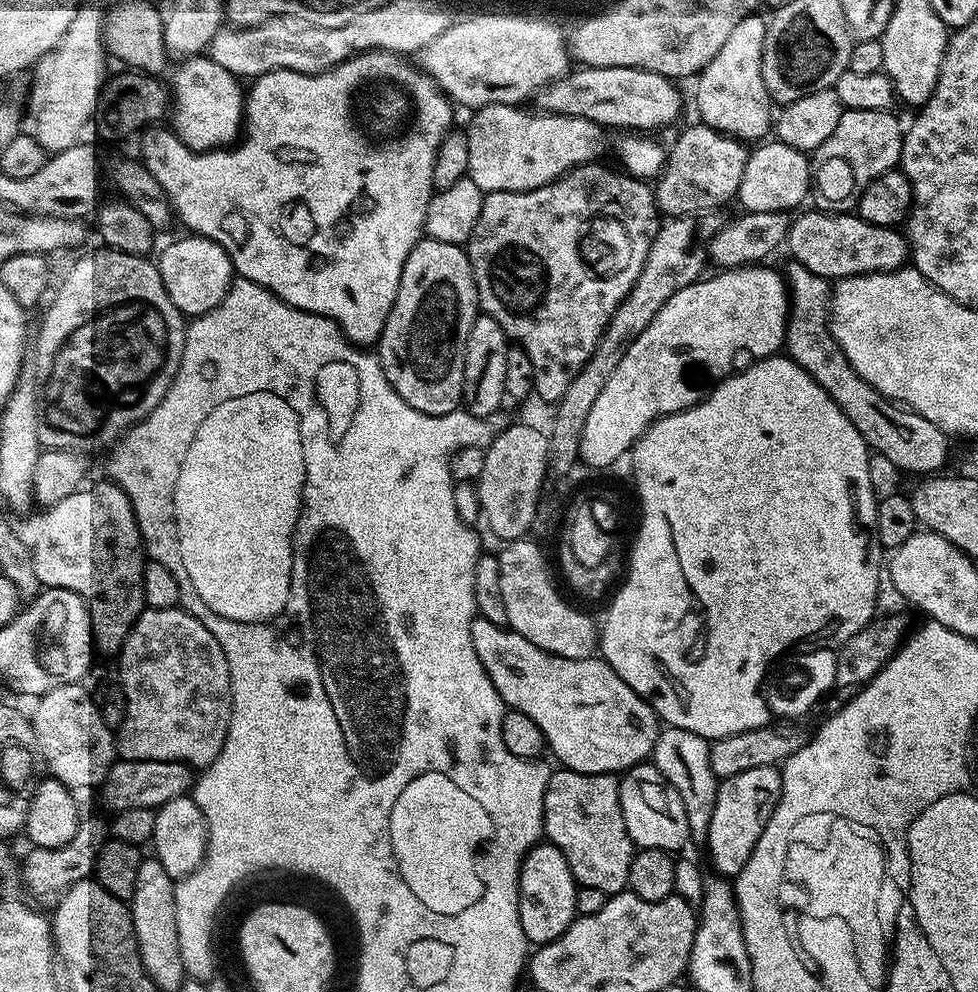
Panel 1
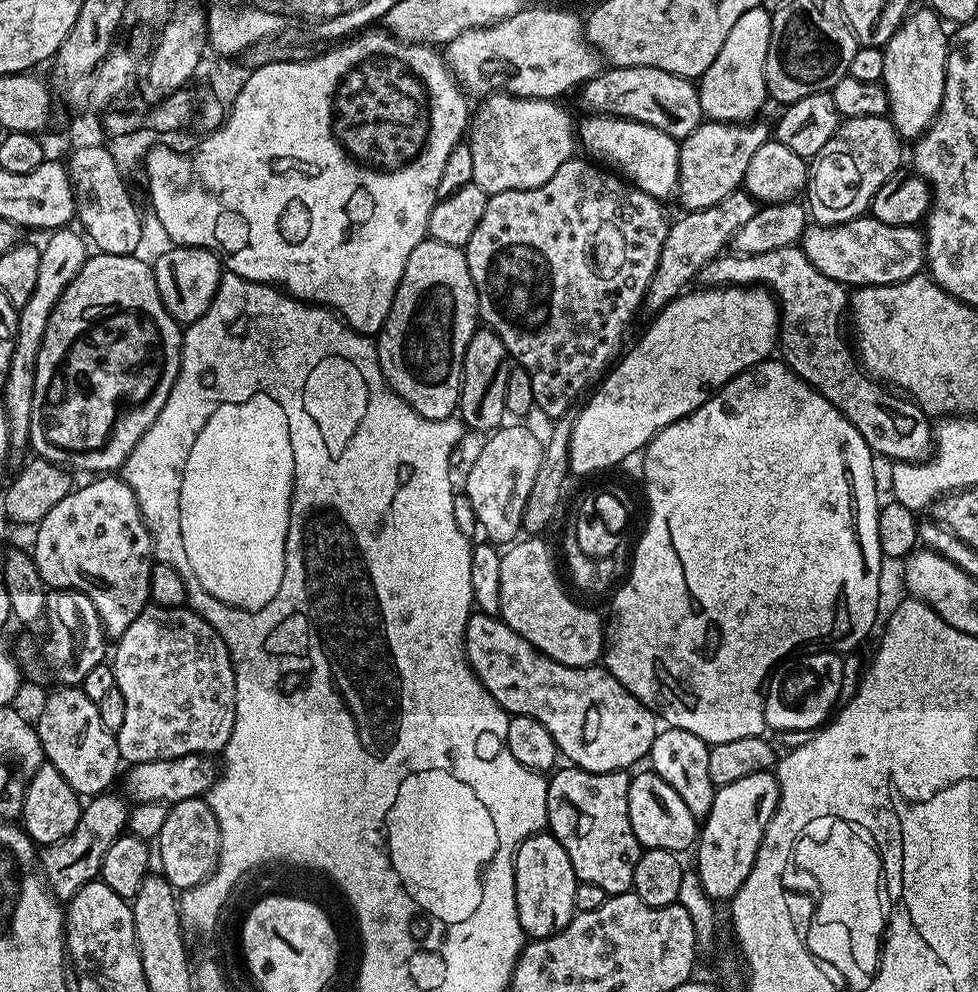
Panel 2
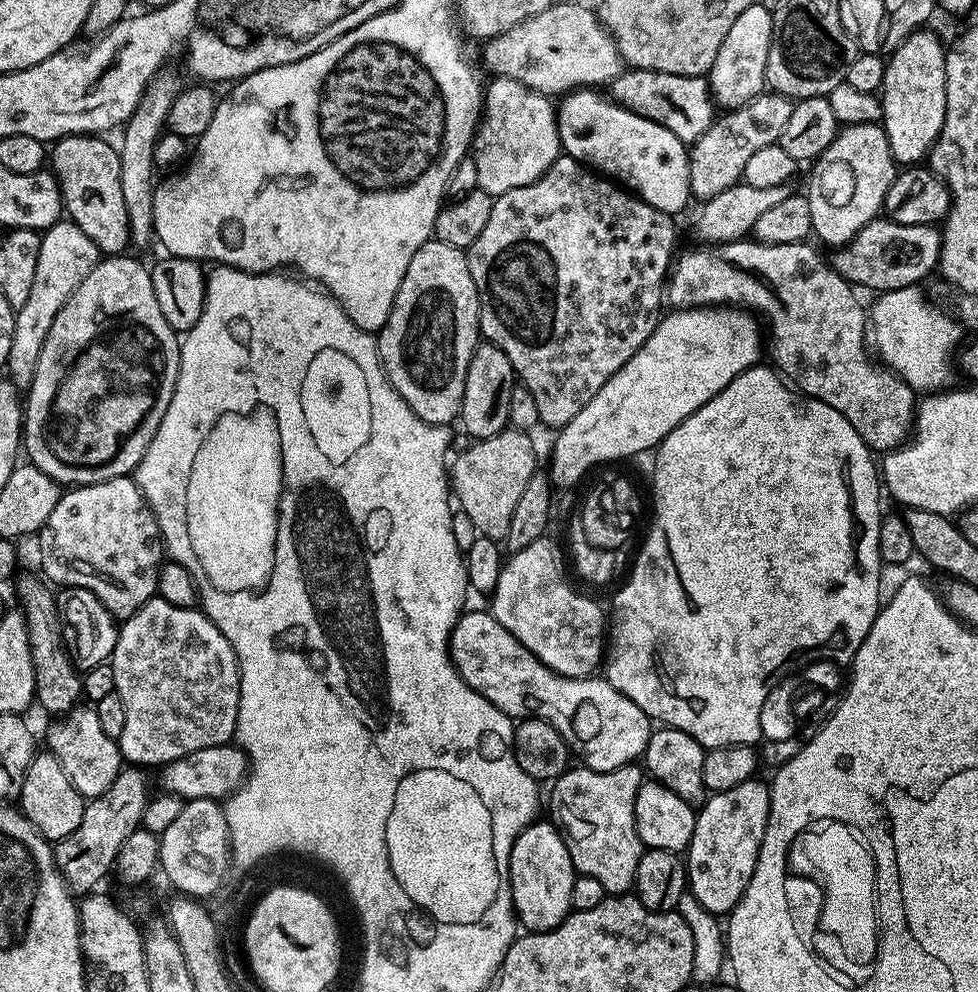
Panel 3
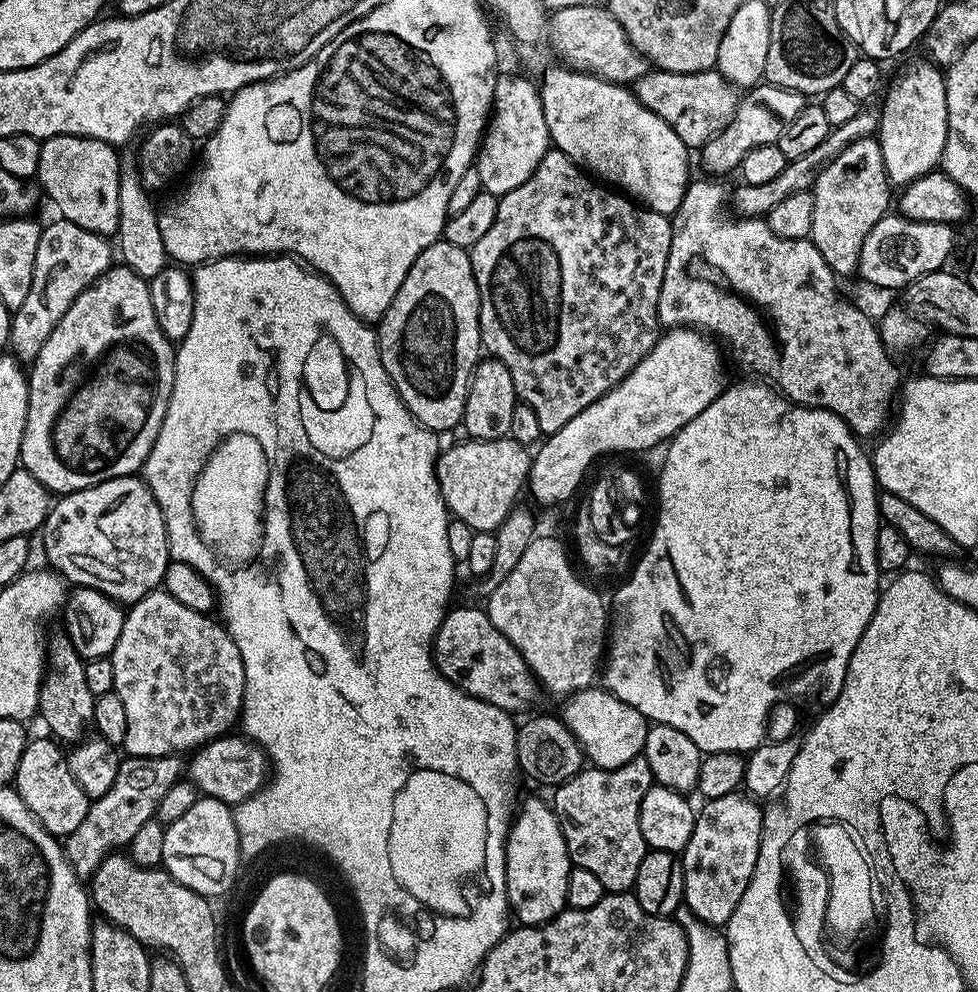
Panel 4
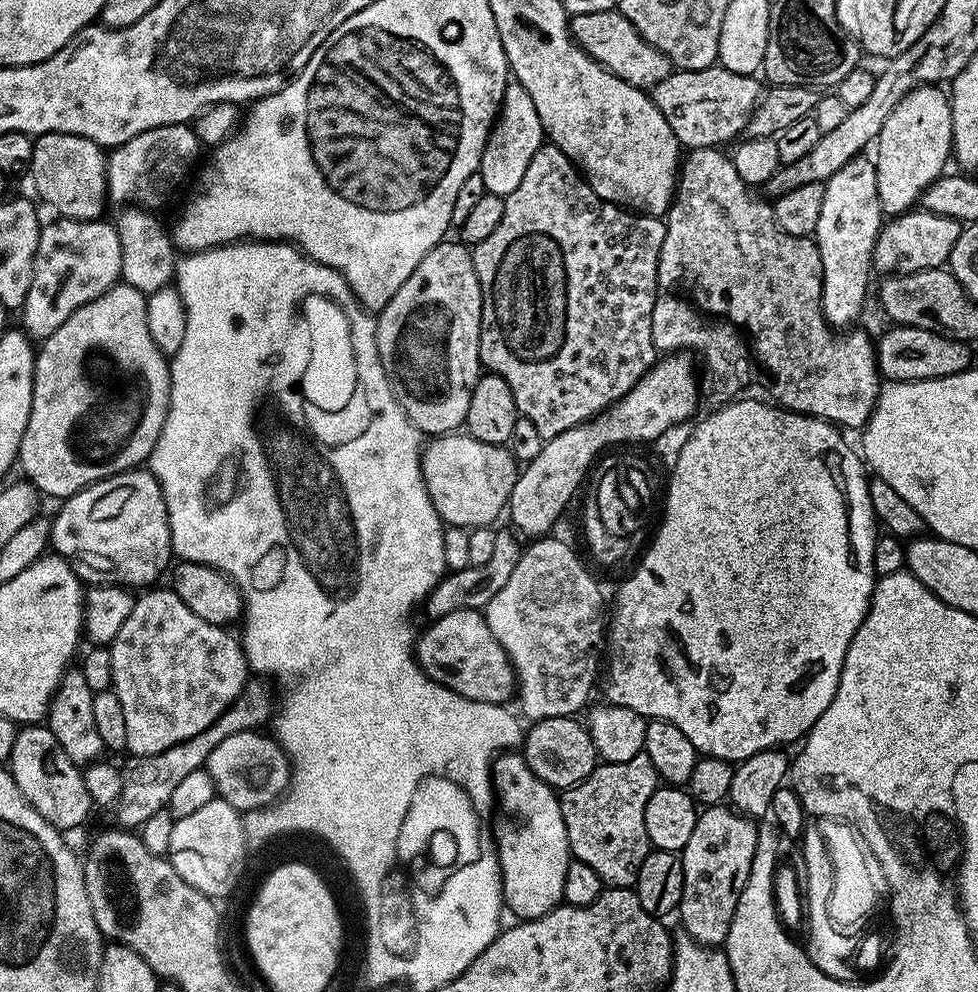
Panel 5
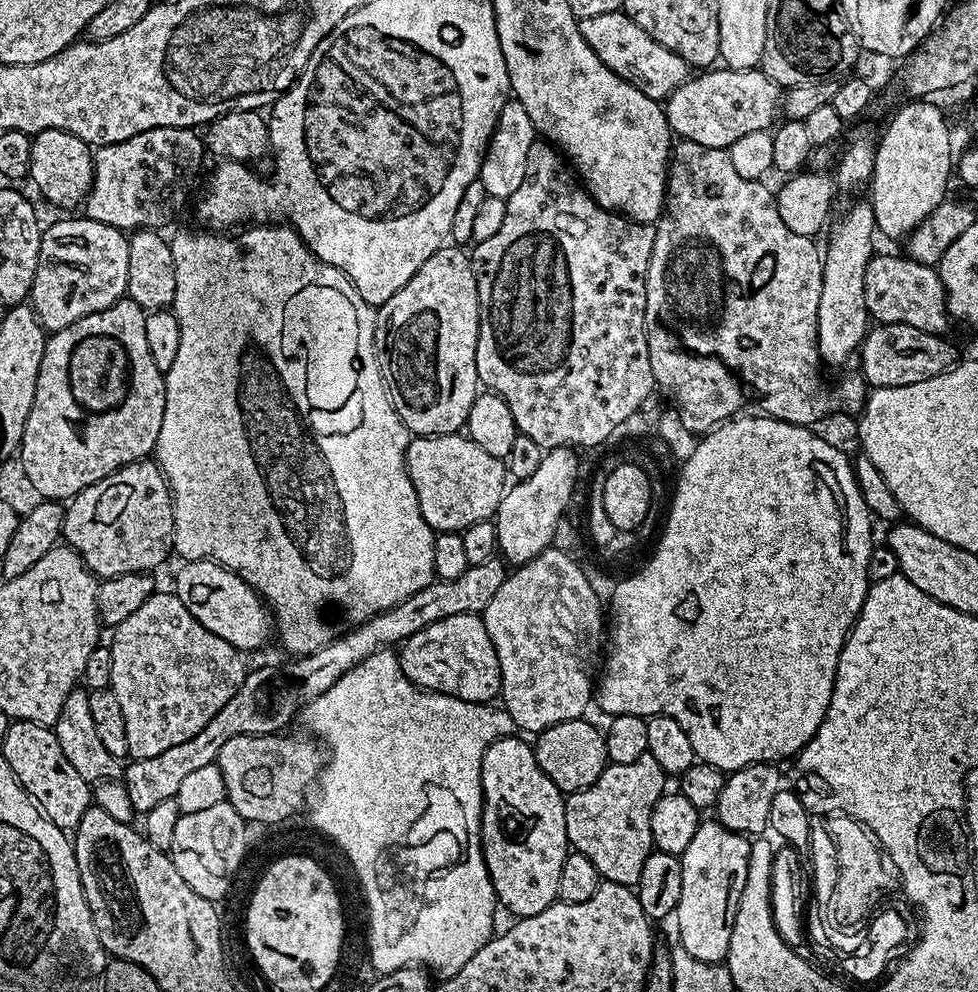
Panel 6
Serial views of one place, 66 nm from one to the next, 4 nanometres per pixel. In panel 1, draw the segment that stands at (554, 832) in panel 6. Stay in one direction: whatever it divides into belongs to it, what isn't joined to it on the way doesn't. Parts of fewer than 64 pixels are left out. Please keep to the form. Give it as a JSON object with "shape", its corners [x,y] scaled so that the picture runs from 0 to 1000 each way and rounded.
{"shape":[[[559,849],[544,852],[532,871],[532,928],[541,953],[561,952],[584,933],[591,922],[590,894],[583,873],[571,853]]]}

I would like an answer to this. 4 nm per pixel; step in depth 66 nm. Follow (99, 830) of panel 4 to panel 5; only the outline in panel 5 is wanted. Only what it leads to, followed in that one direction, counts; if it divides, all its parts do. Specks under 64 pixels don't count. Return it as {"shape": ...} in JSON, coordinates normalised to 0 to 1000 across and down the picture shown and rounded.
{"shape":[[[258,683],[251,689],[249,695],[239,704],[239,708],[215,731],[207,740],[198,740],[198,744],[190,744],[190,748],[182,748],[166,760],[152,762],[130,763],[131,767],[125,770],[123,783],[125,784],[125,800],[119,805],[118,830],[128,837],[142,836],[149,825],[169,818],[175,808],[175,800],[186,791],[187,785],[198,777],[208,775],[213,769],[215,756],[227,748],[235,740],[244,738],[260,738],[269,735],[280,721],[280,706],[278,710],[278,694],[273,684]]]}

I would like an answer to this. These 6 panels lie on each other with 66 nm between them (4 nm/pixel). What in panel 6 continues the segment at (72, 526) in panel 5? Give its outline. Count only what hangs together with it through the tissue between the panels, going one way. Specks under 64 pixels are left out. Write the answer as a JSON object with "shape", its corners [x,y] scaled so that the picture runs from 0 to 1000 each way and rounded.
{"shape":[[[158,463],[138,464],[117,478],[96,486],[69,505],[65,514],[64,547],[80,557],[90,576],[99,583],[124,581],[134,577],[158,578],[158,573],[178,556],[178,514],[172,484]]]}

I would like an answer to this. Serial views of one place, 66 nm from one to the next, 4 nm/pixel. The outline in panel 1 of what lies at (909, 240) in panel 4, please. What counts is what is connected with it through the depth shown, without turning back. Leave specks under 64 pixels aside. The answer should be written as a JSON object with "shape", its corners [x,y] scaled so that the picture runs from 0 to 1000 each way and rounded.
{"shape":[[[821,214],[811,221],[804,251],[813,265],[824,268],[824,272],[845,283],[854,284],[867,278],[895,274],[913,274],[929,265],[928,240],[919,229],[894,228],[879,217],[865,214]]]}

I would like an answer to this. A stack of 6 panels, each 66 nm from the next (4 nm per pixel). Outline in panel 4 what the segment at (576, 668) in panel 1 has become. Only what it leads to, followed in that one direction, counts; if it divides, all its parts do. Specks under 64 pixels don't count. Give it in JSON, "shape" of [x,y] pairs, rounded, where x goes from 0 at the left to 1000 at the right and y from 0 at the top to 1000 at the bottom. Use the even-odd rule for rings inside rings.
{"shape":[[[466,613],[455,620],[442,645],[444,672],[460,689],[490,706],[501,708],[512,718],[529,720],[544,706],[544,676],[530,655],[501,627],[498,616],[491,613]],[[613,692],[597,694],[594,698],[584,699],[576,710],[577,731],[585,737],[598,763],[608,773],[631,774],[657,759],[664,727],[652,720],[648,712],[640,712],[640,708],[633,706],[627,698]]]}

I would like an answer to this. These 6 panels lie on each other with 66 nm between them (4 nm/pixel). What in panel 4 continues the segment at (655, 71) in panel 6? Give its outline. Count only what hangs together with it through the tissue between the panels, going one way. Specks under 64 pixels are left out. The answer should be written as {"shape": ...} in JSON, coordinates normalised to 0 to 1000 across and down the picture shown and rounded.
{"shape":[[[612,3],[603,6],[579,6],[579,10],[564,12],[562,16],[562,48],[574,56],[576,64],[590,73],[604,73],[606,77],[615,77],[617,81],[623,81],[625,85],[649,86],[652,79],[656,79],[665,72],[665,66],[660,56],[650,49],[640,38],[640,30],[628,18],[628,14],[620,6],[612,8]]]}

